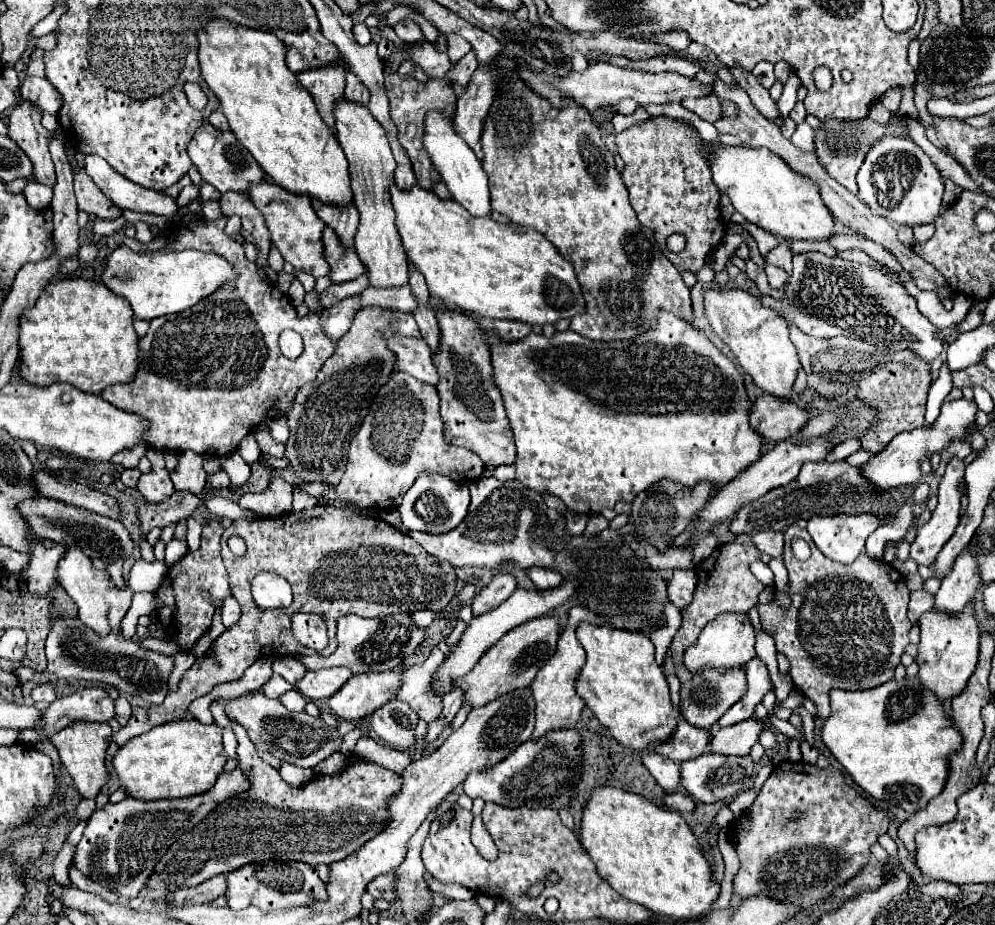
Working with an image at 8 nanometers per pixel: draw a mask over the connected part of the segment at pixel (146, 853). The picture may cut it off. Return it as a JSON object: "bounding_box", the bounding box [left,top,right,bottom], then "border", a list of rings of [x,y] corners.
{"bounding_box":[73,727,251,899],"border":[[[231,727],[223,729],[223,747],[225,753],[237,761],[237,767],[233,771],[223,771],[215,785],[205,793],[159,801],[139,801],[127,797],[121,803],[107,803],[103,809],[97,809],[91,815],[81,841],[77,843],[73,865],[83,875],[95,879],[99,885],[109,887],[125,899],[135,899],[157,861],[181,835],[201,823],[219,803],[223,803],[223,799],[229,799],[231,795],[243,795],[243,791],[251,789],[251,781],[247,781],[247,775],[243,775],[239,765],[237,741]]]}

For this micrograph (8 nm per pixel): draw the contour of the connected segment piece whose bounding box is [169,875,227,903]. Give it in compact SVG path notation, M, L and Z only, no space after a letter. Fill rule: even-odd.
M217 875L209 881L203 881L197 887L179 889L179 891L169 893L169 895L171 895L171 903L209 903L209 901L217 899L219 895L223 895L225 889L227 889L225 875Z

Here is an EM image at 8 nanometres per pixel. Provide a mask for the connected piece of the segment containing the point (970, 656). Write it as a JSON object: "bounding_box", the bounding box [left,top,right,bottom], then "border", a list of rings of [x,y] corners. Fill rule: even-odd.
{"bounding_box":[915,605,979,703],"border":[[[973,605],[965,607],[963,615],[953,619],[951,615],[943,615],[935,609],[923,613],[919,617],[919,627],[921,627],[921,641],[919,641],[919,653],[915,657],[919,665],[919,681],[941,703],[951,701],[953,695],[963,693],[963,687],[967,687],[967,679],[973,675],[977,665],[979,627],[973,615]]]}

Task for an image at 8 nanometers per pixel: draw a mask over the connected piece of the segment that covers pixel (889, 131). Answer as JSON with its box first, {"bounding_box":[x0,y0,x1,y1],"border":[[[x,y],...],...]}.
{"bounding_box":[815,117,905,193],"border":[[[869,117],[859,121],[859,123],[845,123],[845,121],[829,121],[827,125],[823,123],[821,127],[823,131],[815,133],[815,145],[817,145],[817,157],[823,163],[823,167],[829,171],[829,175],[841,183],[843,187],[847,187],[851,193],[857,193],[857,183],[855,183],[855,175],[863,163],[863,157],[867,155],[867,151],[871,149],[871,145],[883,137],[883,135],[905,135],[905,129],[899,123],[889,123],[889,125],[879,125],[875,121],[871,121]]]}

